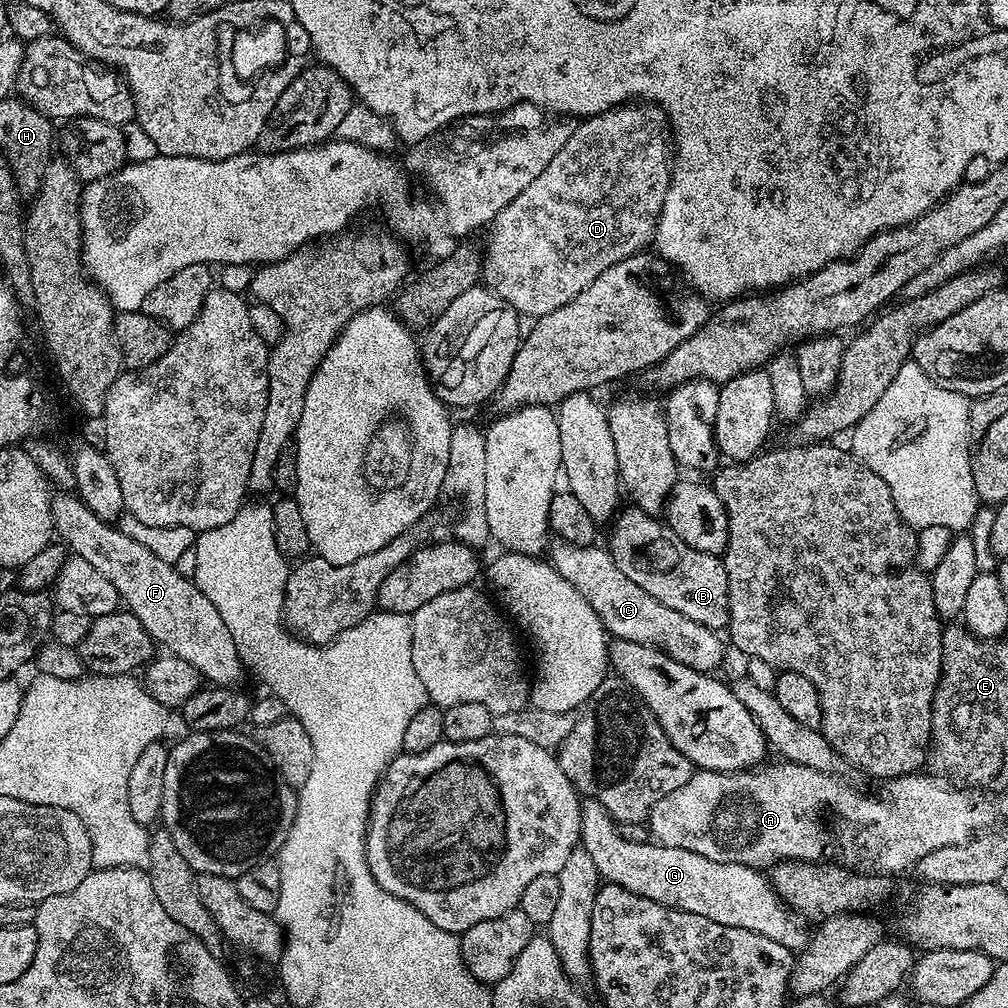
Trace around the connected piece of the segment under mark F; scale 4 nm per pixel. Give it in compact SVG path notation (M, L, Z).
M75 494L53 495L52 526L71 555L86 558L98 574L110 578L123 607L142 622L146 634L150 634L159 647L161 644L165 653L190 662L209 685L216 686L218 681L228 680L228 668L232 668L228 660L232 660L232 656L240 657L230 638L230 630L226 630L226 622L222 622L218 610L214 610L214 602L199 592L195 583L181 574L179 567L167 564L120 532L119 527L101 520Z

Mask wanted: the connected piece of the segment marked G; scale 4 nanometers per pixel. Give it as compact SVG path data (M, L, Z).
M585 799L580 806L580 844L594 858L594 866L598 866L601 881L617 884L630 894L638 894L642 898L650 898L650 902L658 902L667 908L682 910L690 914L702 914L702 918L710 918L710 922L719 922L722 926L734 926L738 930L754 930L762 934L762 938L771 938L781 946L793 950L803 950L810 943L805 921L797 916L787 904L781 900L771 879L761 869L751 868L745 864L723 864L710 858L702 858L702 854L694 854L690 850L682 850L674 846L647 842L639 844L636 840L627 840L620 836L621 829L615 820L606 818L604 807L597 800Z

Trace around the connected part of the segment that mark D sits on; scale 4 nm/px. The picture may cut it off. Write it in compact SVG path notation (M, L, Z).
M651 102L621 106L601 116L581 119L570 134L570 142L506 210L492 221L488 250L483 253L482 280L489 292L502 298L521 317L539 318L566 306L598 274L618 262L643 253L653 243L656 223L672 180L670 125L664 111Z

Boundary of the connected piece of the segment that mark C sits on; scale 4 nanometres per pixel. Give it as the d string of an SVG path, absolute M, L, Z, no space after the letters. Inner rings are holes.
M556 538L546 549L547 559L554 570L590 602L590 606L600 615L605 629L615 639L633 640L639 644L651 644L675 658L680 664L690 666L699 672L715 673L716 667L724 660L724 644L720 641L721 633L714 628L698 626L698 622L690 622L686 614L678 614L678 610L670 610L670 606L662 606L658 598L650 598L642 586L634 586L622 570L614 562L611 551L607 547L583 546L571 544Z

